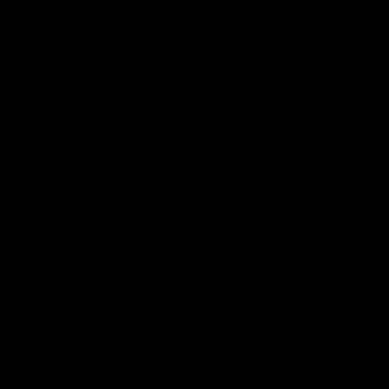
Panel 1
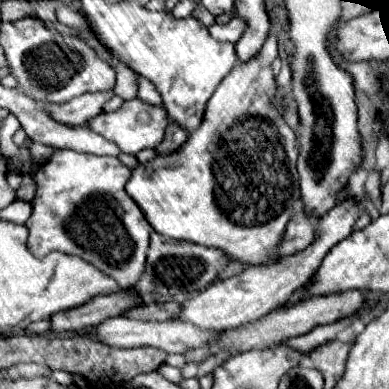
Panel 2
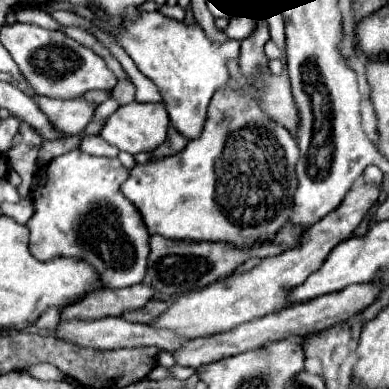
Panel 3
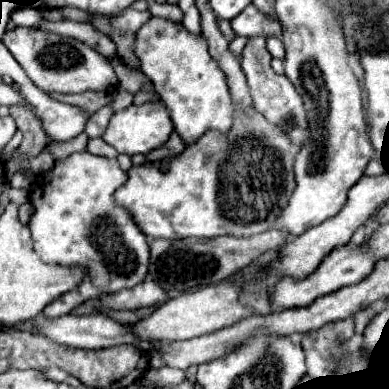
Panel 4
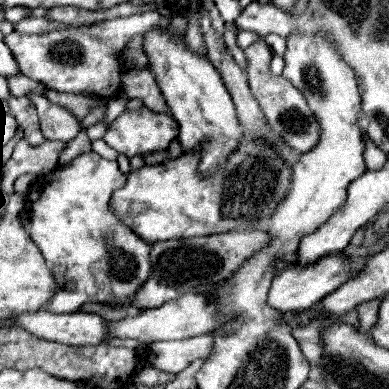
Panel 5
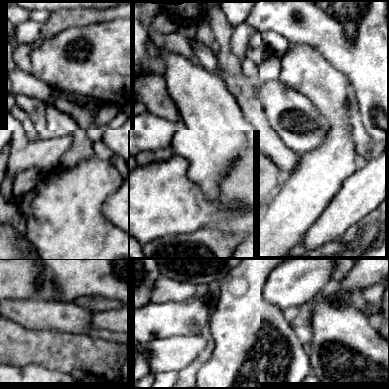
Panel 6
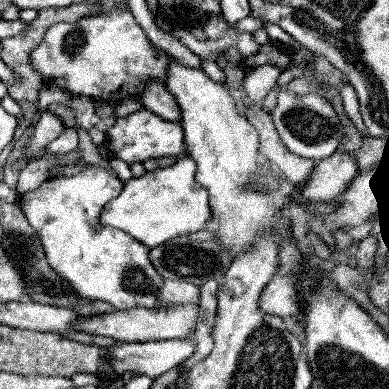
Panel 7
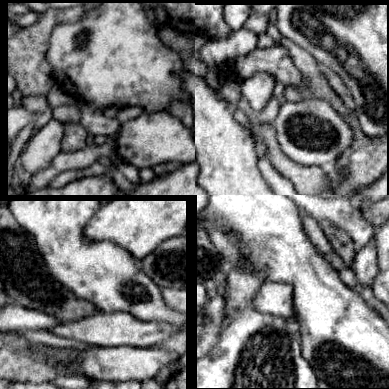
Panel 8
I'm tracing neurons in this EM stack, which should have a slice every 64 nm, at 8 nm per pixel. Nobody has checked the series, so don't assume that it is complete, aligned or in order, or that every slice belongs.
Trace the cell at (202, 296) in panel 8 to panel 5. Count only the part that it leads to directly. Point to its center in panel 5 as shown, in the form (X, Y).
(153, 295)

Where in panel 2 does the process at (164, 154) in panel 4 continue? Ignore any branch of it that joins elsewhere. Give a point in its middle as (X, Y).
(176, 134)

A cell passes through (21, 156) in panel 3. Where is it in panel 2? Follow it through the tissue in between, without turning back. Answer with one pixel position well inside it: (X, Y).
(27, 192)

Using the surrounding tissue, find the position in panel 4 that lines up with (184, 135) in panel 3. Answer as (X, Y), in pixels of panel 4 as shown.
(184, 135)

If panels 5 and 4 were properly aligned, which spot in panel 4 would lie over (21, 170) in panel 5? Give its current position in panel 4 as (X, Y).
(21, 170)

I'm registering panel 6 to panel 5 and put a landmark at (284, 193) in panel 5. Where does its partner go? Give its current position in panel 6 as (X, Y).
(280, 189)

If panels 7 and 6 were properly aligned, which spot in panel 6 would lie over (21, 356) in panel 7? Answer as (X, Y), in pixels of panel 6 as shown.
(17, 349)

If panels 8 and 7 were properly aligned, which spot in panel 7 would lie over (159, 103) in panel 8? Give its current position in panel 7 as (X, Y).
(152, 100)

